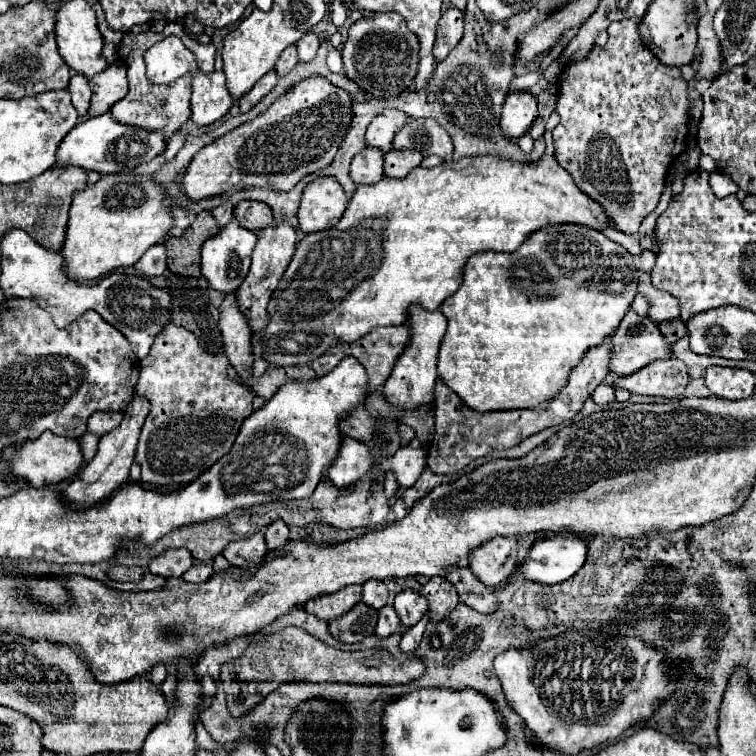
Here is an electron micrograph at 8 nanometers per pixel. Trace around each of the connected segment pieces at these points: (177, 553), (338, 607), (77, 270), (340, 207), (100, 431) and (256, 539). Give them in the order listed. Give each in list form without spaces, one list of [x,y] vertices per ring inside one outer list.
[[[175,548],[175,550],[165,550],[157,558],[153,558],[149,564],[149,572],[163,578],[171,576],[179,578],[185,570],[189,570],[191,564],[193,564],[191,552],[187,552],[187,548]]]
[[[347,586],[335,594],[309,600],[303,608],[313,616],[323,618],[325,622],[331,622],[331,620],[347,614],[357,602],[361,602],[361,586]]]
[[[133,172],[103,176],[97,184],[87,184],[83,190],[75,192],[65,242],[59,250],[65,276],[75,282],[87,282],[115,268],[133,266],[147,248],[161,242],[173,226],[163,198],[165,190],[159,188],[155,180],[149,176],[135,176]]]
[[[319,176],[309,182],[301,194],[297,212],[299,228],[303,234],[333,228],[347,208],[347,194],[341,184],[331,176]]]
[[[95,412],[95,416],[91,416],[89,424],[87,424],[87,432],[103,436],[107,432],[111,432],[113,428],[117,428],[123,420],[121,412]]]
[[[255,532],[249,538],[231,542],[223,550],[223,556],[227,558],[227,562],[231,566],[241,566],[241,568],[257,566],[265,554],[267,554],[267,544],[263,538],[263,532]]]

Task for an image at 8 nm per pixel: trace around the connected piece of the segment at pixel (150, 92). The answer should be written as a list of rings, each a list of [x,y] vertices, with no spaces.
[[[167,24],[163,28],[161,34],[153,34],[153,32],[143,32],[143,34],[125,34],[123,40],[129,40],[129,44],[119,44],[117,54],[123,60],[125,68],[127,68],[127,78],[129,78],[129,92],[123,100],[115,102],[111,108],[111,114],[115,116],[115,120],[119,120],[121,124],[131,124],[133,128],[147,128],[147,132],[163,132],[163,136],[167,136],[167,140],[189,120],[191,110],[189,110],[189,98],[191,98],[191,78],[189,76],[181,76],[171,84],[165,86],[157,86],[157,84],[149,84],[149,80],[145,78],[145,62],[143,62],[143,54],[159,40],[163,40],[165,36],[181,36],[183,44],[195,54],[195,60],[199,64],[199,68],[203,72],[213,72],[213,60],[215,60],[215,46],[213,44],[201,44],[197,40],[193,40],[185,30],[183,24]]]

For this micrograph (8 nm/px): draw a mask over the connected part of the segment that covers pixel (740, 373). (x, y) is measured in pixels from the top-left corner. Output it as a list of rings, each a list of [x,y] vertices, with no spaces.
[[[709,366],[705,370],[705,382],[713,396],[725,400],[743,400],[753,396],[755,390],[755,374],[743,368]]]

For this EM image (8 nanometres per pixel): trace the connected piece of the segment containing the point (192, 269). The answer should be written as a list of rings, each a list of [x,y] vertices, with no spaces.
[[[209,210],[197,214],[195,222],[179,236],[169,238],[167,246],[167,268],[181,276],[201,276],[199,272],[199,248],[201,244],[219,232],[217,220]]]

